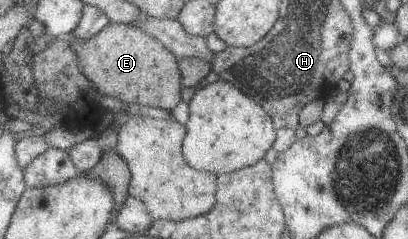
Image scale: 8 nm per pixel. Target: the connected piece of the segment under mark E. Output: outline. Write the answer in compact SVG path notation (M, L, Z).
M111 22L107 28L91 37L91 39L81 39L70 36L71 47L79 56L79 61L83 75L92 81L93 87L101 94L119 99L125 105L143 104L154 108L163 108L168 112L179 105L181 101L182 73L175 56L161 41L155 39L143 28L133 24L121 22Z

